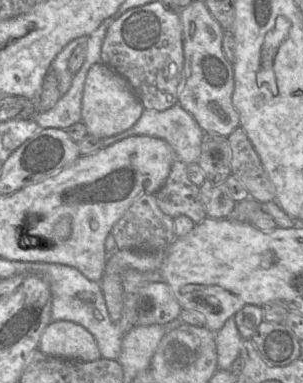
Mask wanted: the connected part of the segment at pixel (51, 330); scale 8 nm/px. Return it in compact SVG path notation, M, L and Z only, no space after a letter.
M50 321L41 334L38 350L55 358L81 362L101 358L93 335L71 321Z

